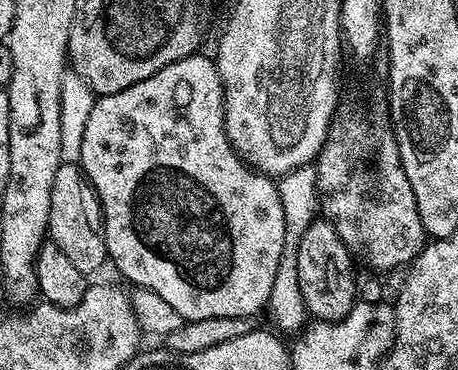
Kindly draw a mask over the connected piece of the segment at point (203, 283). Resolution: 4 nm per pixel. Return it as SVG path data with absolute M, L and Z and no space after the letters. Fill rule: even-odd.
M202 52L189 54L187 58L176 60L172 64L168 64L164 68L160 68L160 72L156 72L152 76L148 76L148 80L140 80L140 84L132 84L132 88L124 88L124 92L116 92L115 94L101 95L95 101L92 108L92 116L88 116L88 125L84 128L84 144L80 147L81 167L87 178L90 180L91 186L98 194L98 199L102 205L102 223L106 226L106 253L109 261L114 262L114 266L127 278L130 282L135 282L135 287L143 290L151 290L160 296L169 307L174 308L176 312L182 316L185 321L195 322L196 320L212 320L212 316L240 316L241 318L255 317L259 312L265 311L270 301L270 293L272 292L272 280L276 280L276 268L280 268L280 256L282 250L286 247L286 221L284 220L284 204L280 204L280 192L278 191L277 181L271 175L263 174L261 170L251 168L246 159L234 151L234 145L228 140L226 135L226 93L222 87L220 80L220 72L218 71L217 61L213 57L205 58Z

